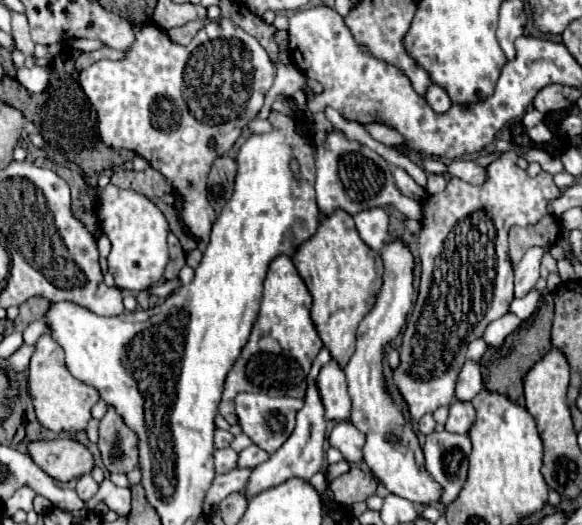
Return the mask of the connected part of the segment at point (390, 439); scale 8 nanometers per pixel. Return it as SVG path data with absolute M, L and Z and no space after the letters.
M402 241L386 243L380 255L384 261L384 283L372 311L358 327L356 351L344 369L348 377L348 393L352 399L350 421L366 435L364 461L378 477L378 481L398 497L404 497L412 503L430 505L440 501L440 485L432 479L432 475L428 475L418 439L412 431L406 431L408 423L404 421L400 407L394 405L394 401L384 391L382 375L382 349L400 333L402 325L406 323L406 315L412 309L414 257Z

